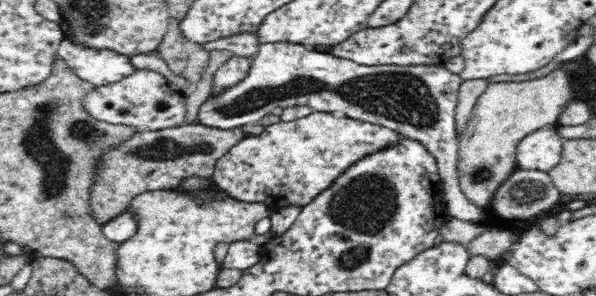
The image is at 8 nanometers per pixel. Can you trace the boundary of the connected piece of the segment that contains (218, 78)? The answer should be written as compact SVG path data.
M233 54L228 58L227 62L216 70L210 100L214 100L214 98L222 96L226 90L238 86L250 74L254 57L255 54L252 54L252 56L236 56Z

